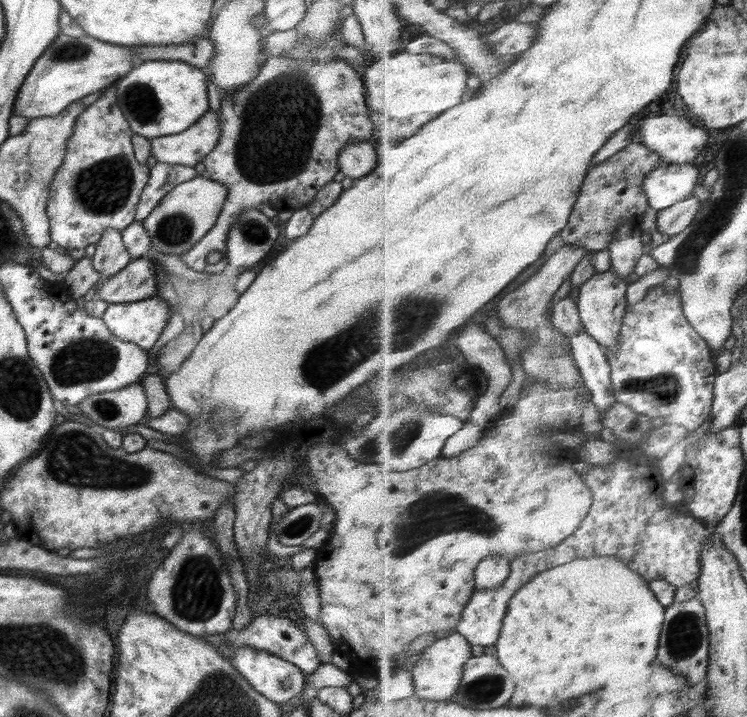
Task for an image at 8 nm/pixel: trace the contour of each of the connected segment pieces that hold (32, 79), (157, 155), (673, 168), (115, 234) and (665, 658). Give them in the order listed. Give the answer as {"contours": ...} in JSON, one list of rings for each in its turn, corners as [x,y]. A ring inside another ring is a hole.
{"contours":[[[[59,34],[27,74],[16,95],[13,114],[26,118],[60,115],[70,103],[93,92],[105,90],[134,67],[132,55],[136,55],[136,52],[128,50],[134,48],[94,40],[86,34],[80,38]]],[[[209,109],[190,128],[178,134],[151,139],[151,159],[153,163],[194,167],[214,149],[218,137],[218,112]]],[[[692,163],[665,164],[647,177],[645,190],[649,204],[661,212],[691,198],[700,176],[700,168]]],[[[106,228],[100,241],[96,244],[96,252],[91,257],[92,266],[103,279],[114,276],[131,260],[130,253],[124,247],[121,231],[116,228]]],[[[700,597],[688,602],[676,601],[666,611],[661,647],[658,660],[663,666],[674,668],[679,674],[686,675],[691,684],[697,685],[709,679],[711,666],[711,632],[708,624],[707,608]]]]}

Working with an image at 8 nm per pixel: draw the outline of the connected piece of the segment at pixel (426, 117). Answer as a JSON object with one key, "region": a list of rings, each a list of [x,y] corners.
{"region":[[[404,48],[394,57],[360,61],[360,69],[366,106],[370,120],[376,126],[373,141],[402,141],[412,138],[440,114],[467,99],[469,68],[456,59],[434,54],[414,54]]]}

